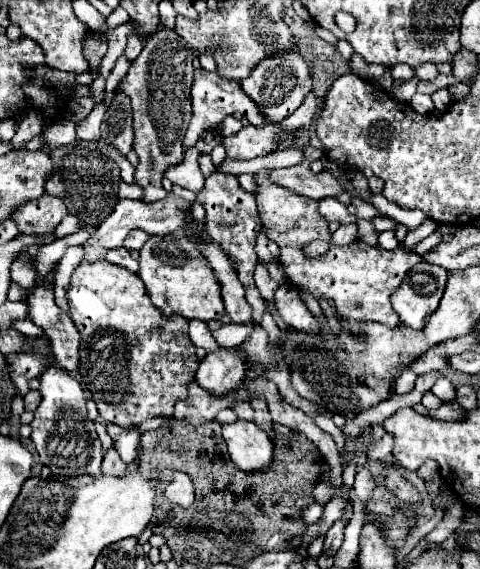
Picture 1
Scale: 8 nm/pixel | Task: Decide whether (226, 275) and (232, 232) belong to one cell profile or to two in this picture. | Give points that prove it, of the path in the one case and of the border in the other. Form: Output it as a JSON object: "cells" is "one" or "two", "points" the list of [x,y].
{"cells":"two","points":[[208,240],[219,244],[223,251],[229,255],[229,259],[234,262],[238,278],[245,288],[246,300],[252,307],[252,321]]}

